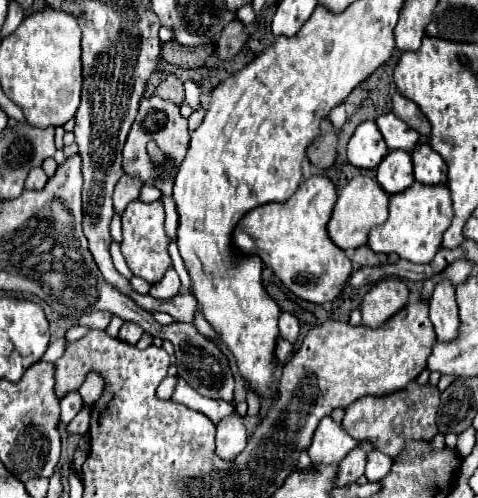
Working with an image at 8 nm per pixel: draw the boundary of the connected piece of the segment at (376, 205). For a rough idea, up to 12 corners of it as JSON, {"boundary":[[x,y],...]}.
{"boundary":[[374,178],[342,188],[328,224],[342,250],[356,250],[388,220],[390,196]]}

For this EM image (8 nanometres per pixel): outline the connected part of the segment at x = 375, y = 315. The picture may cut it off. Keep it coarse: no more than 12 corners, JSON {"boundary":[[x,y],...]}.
{"boundary":[[398,278],[362,300],[362,326],[378,328],[408,302]]}

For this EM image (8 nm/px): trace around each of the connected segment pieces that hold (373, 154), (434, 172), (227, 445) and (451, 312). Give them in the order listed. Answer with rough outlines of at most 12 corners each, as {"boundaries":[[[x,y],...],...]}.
{"boundaries":[[[362,122],[348,142],[348,162],[376,168],[388,146],[376,122]],[[428,142],[412,150],[414,174],[424,184],[446,184],[446,162]],[[238,414],[218,424],[216,454],[234,460],[246,448]],[[438,284],[430,298],[430,320],[438,342],[460,336],[454,288]]]}

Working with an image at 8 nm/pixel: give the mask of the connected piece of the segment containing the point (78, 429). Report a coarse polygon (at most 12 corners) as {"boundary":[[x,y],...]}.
{"boundary":[[84,406],[68,424],[68,434],[86,434],[90,410]]}

